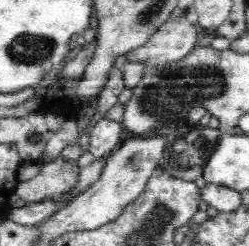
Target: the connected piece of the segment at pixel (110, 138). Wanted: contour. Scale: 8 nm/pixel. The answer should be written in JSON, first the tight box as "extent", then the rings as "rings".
{"extent":[88,119,125,158],"rings":[[[100,119],[91,132],[88,150],[95,158],[111,155],[125,139],[123,125],[115,120]]]}

